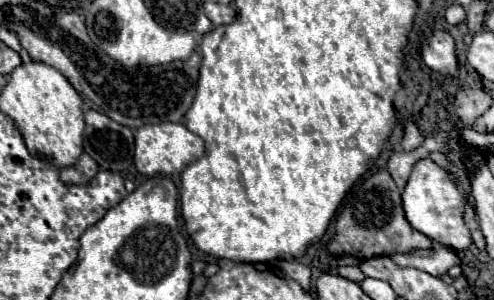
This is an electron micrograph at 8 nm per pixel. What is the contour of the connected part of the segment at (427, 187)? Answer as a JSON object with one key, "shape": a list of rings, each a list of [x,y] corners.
{"shape":[[[422,159],[414,165],[412,175],[402,191],[402,207],[406,213],[408,223],[424,233],[426,237],[430,237],[432,241],[446,245],[454,251],[464,251],[472,245],[472,237],[470,231],[464,225],[464,197],[460,195],[458,187],[452,183],[450,175],[436,165],[432,159]]]}

